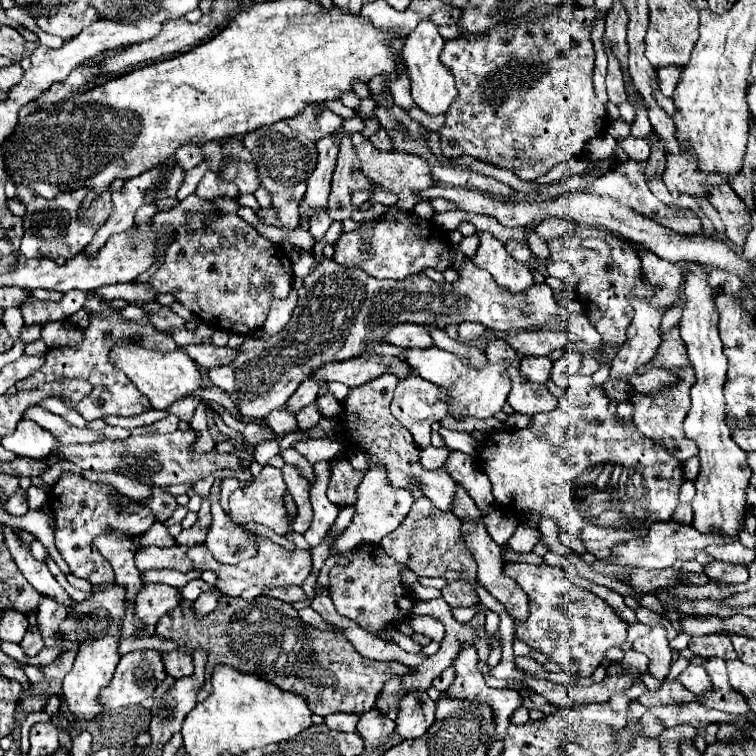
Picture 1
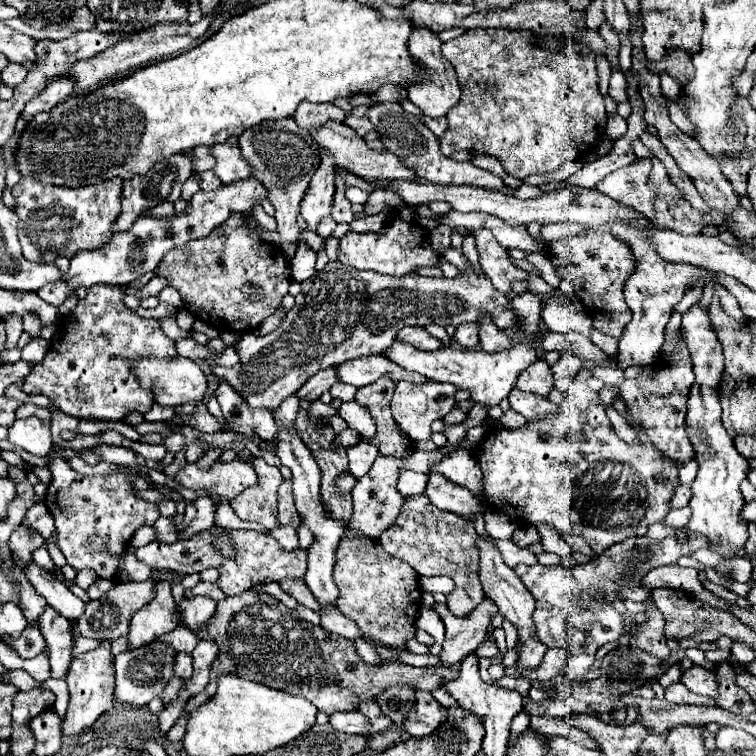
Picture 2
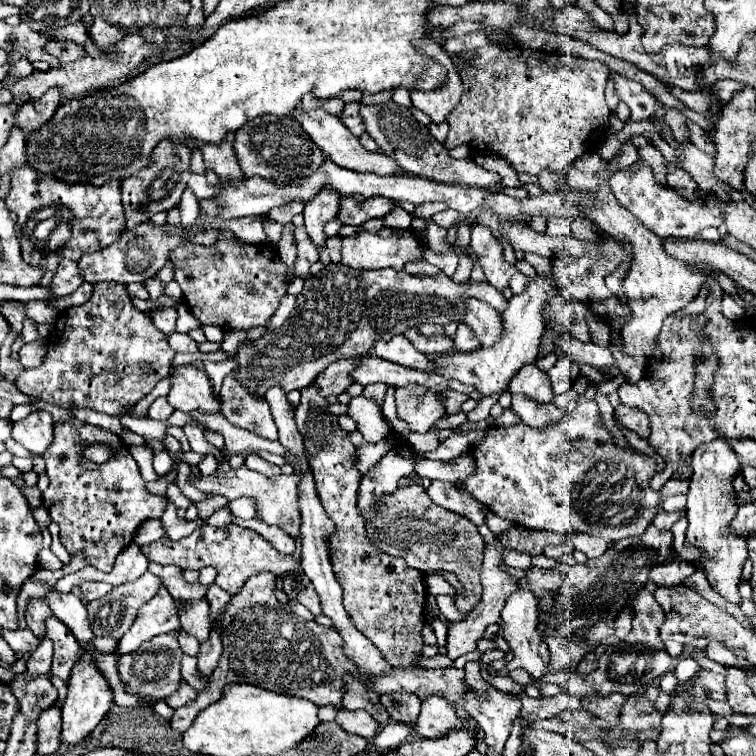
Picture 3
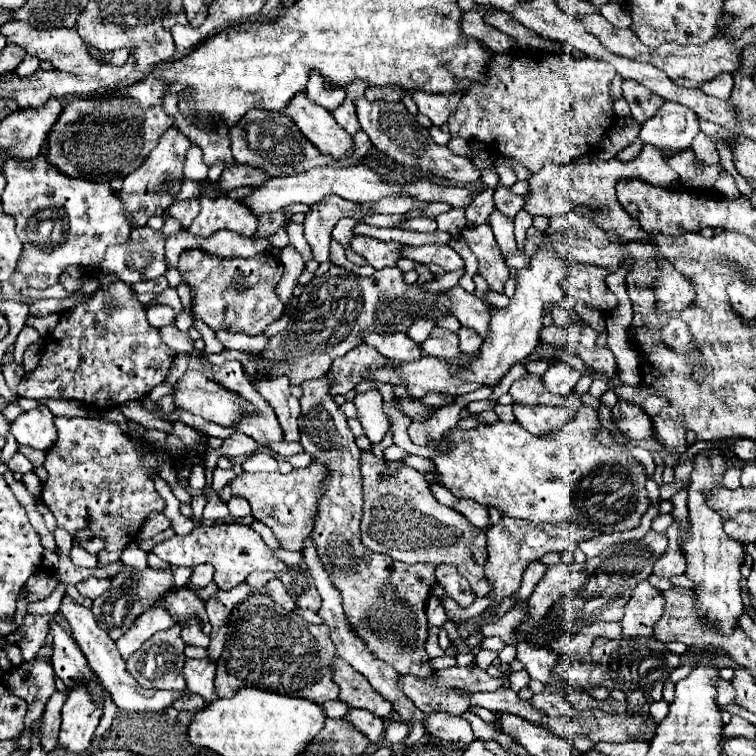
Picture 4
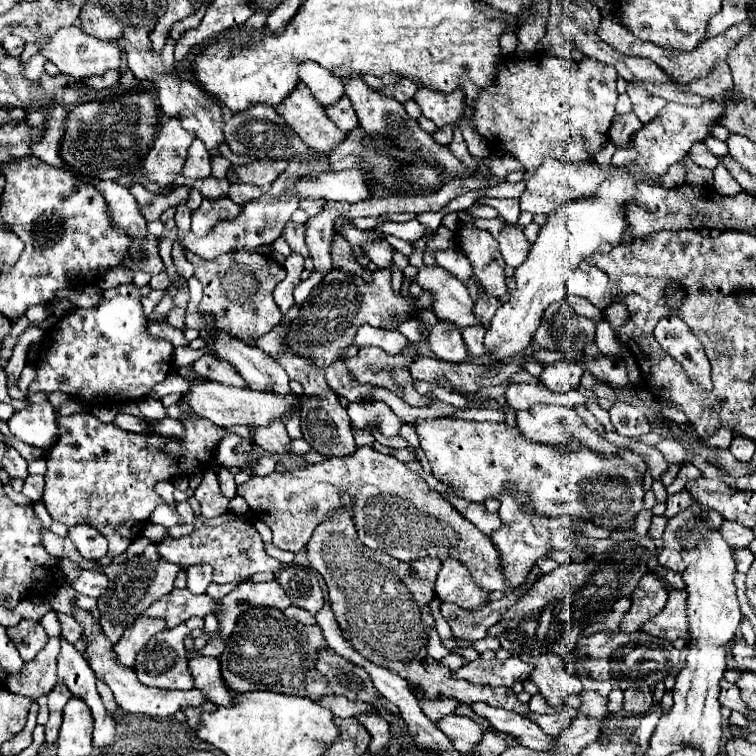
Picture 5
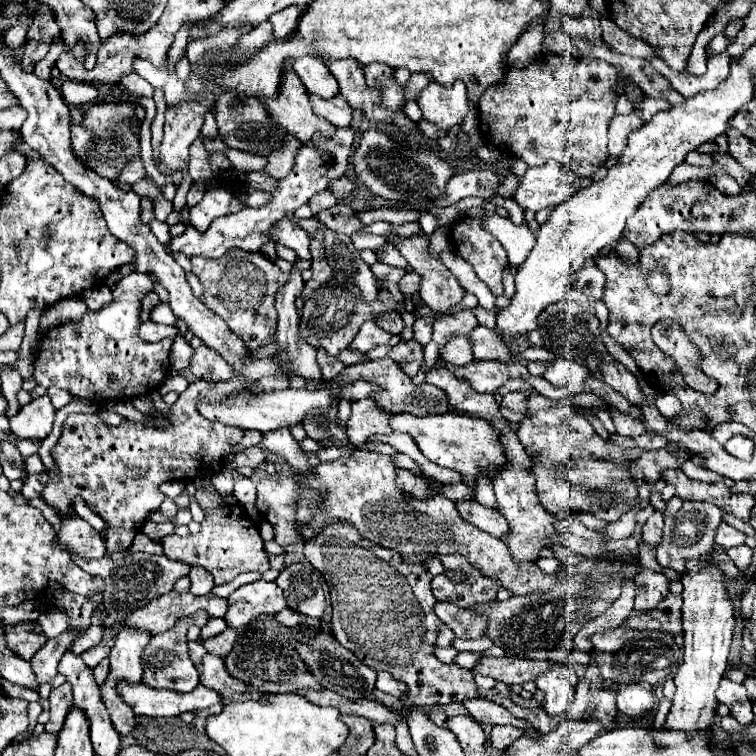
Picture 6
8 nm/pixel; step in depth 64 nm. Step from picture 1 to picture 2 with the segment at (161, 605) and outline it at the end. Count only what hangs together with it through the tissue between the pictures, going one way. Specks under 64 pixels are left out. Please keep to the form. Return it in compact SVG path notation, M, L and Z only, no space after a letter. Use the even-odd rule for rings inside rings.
M158 582L156 584L156 596L132 616L130 632L126 636L128 650L136 650L154 638L172 632L178 622L176 622L176 602L172 596L172 588L168 582Z

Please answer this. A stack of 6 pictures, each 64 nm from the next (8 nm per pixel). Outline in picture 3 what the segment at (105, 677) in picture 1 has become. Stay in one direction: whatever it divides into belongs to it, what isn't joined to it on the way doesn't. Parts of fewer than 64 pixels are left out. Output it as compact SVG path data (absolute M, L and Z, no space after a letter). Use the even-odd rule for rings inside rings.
M84 656L84 660L76 664L76 672L72 672L72 680L68 680L68 696L62 706L62 742L84 742L110 708L112 690L108 688L108 682L100 676L100 672L92 668L92 660Z

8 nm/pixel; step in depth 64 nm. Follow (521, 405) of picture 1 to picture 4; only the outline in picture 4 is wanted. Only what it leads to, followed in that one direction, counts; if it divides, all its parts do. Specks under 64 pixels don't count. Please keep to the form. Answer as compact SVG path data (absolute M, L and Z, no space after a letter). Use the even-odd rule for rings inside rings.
M514 404L516 422L536 436L550 436L558 432L568 420L572 420L572 412L564 406L536 405L516 406Z

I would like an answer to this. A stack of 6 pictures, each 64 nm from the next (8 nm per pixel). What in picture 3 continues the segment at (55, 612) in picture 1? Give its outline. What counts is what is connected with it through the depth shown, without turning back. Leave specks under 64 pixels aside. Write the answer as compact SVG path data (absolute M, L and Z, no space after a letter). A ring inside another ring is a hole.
M56 616L48 618L46 622L46 636L54 638L54 658L52 658L52 674L62 678L64 682L70 680L72 668L76 666L76 662L80 660L80 644L76 644L76 638L72 636L72 632L68 632L68 628L64 628L64 624L60 624L60 620L56 620Z

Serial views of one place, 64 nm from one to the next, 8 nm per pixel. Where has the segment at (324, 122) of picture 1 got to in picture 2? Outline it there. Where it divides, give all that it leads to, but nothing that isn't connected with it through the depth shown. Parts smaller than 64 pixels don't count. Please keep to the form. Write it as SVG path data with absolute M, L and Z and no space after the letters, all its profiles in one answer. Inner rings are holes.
M304 100L300 104L300 108L296 110L296 124L300 124L300 128L308 130L310 126L320 126L326 120L336 120L342 122L346 116L346 112L334 104L312 104L308 100Z

